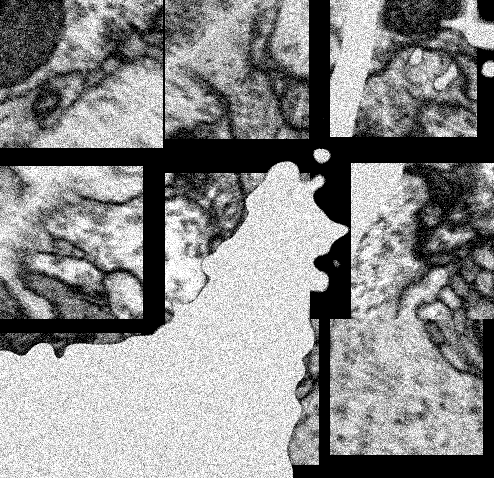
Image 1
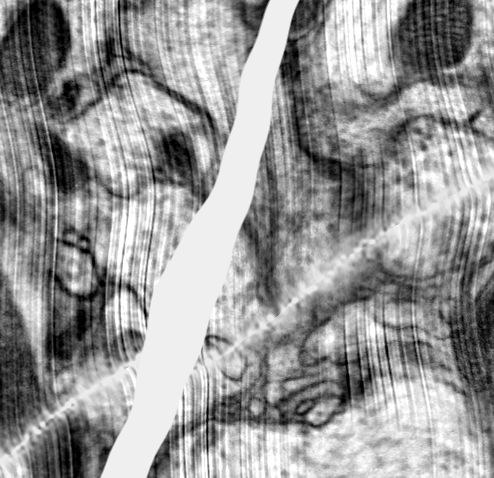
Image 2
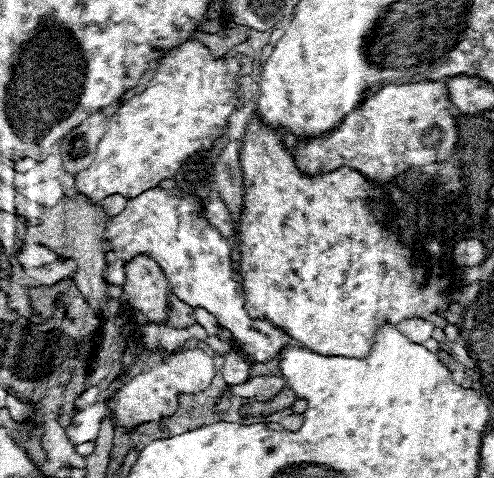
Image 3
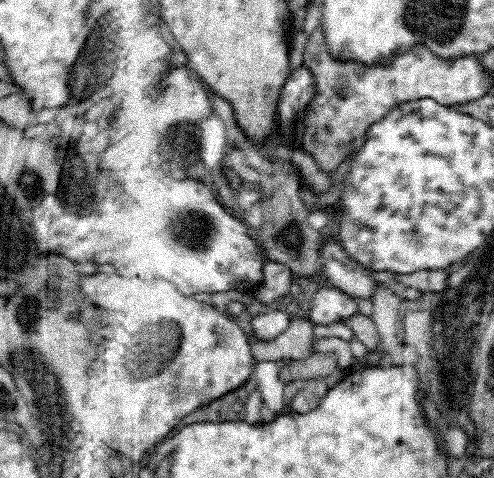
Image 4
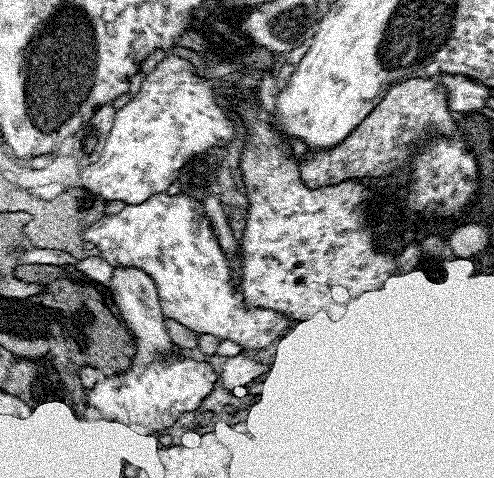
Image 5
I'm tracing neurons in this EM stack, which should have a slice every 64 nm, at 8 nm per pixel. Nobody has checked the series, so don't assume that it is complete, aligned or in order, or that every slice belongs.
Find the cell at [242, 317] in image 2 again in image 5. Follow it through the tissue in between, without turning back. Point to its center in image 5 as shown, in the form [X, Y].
[171, 239]

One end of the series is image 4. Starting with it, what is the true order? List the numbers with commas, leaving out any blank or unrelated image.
4, 2, 1, 5, 3

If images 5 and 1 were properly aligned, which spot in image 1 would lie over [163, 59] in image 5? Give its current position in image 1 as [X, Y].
[144, 52]

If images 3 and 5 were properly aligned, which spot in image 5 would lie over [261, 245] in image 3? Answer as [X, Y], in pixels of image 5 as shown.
[257, 254]

